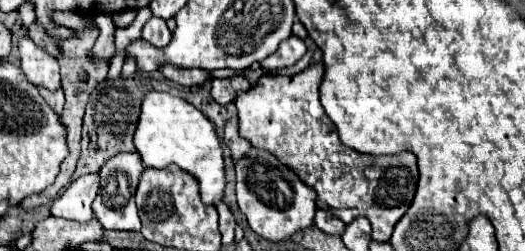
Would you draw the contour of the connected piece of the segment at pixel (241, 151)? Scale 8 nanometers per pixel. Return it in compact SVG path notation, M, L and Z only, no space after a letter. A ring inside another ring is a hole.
M227 123L225 125L225 135L223 135L223 141L225 145L231 149L231 155L235 161L243 159L243 155L247 155L247 151L251 151L251 143L247 143L247 139L243 139L239 133L237 133L237 125L235 123Z

